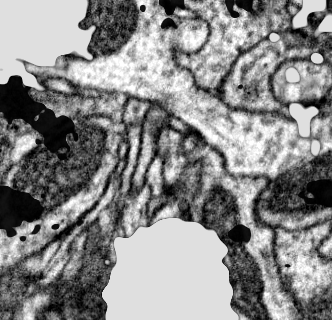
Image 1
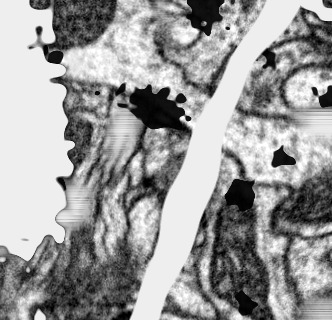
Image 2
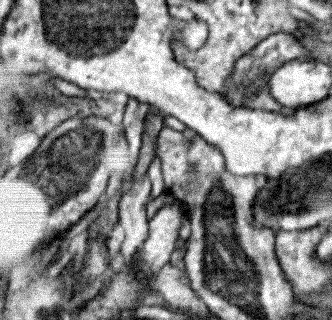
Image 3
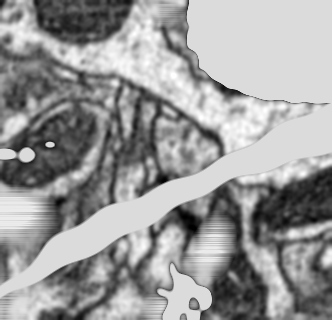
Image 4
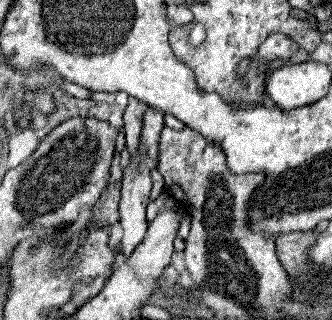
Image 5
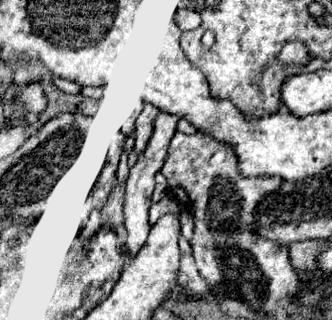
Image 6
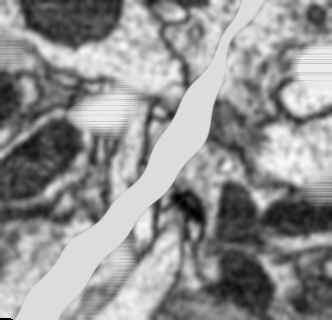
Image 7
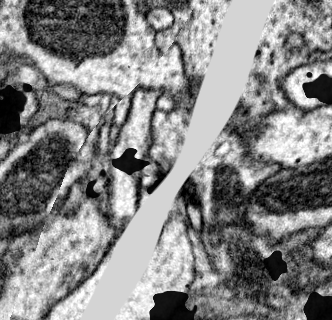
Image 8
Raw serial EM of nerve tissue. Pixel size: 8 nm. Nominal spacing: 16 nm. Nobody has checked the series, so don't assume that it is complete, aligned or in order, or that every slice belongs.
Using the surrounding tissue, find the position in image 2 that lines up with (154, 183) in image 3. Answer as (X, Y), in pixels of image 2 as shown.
(133, 174)

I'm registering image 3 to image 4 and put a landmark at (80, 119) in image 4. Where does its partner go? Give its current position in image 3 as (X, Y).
(87, 137)

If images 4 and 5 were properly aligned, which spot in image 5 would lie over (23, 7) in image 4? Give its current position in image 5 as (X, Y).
(29, 20)

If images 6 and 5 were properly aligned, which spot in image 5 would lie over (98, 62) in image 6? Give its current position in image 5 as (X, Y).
(114, 69)

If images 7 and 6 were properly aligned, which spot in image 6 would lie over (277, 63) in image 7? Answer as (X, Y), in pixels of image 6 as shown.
(279, 61)

